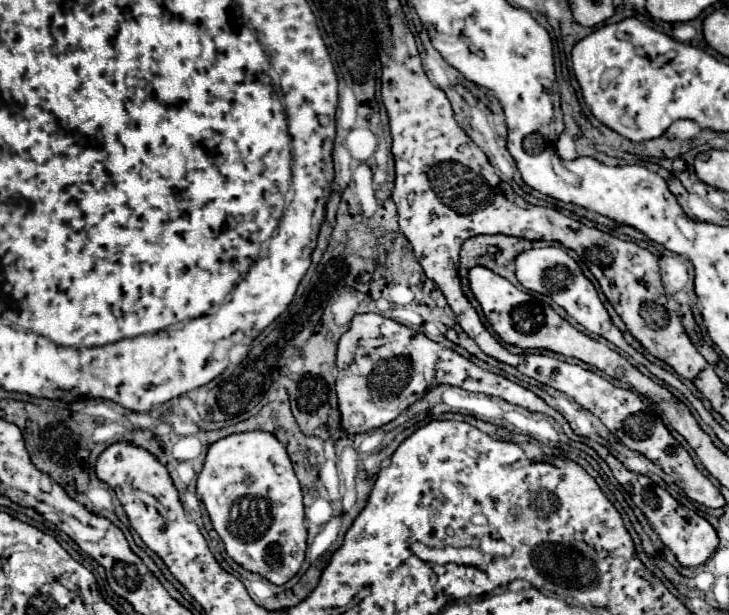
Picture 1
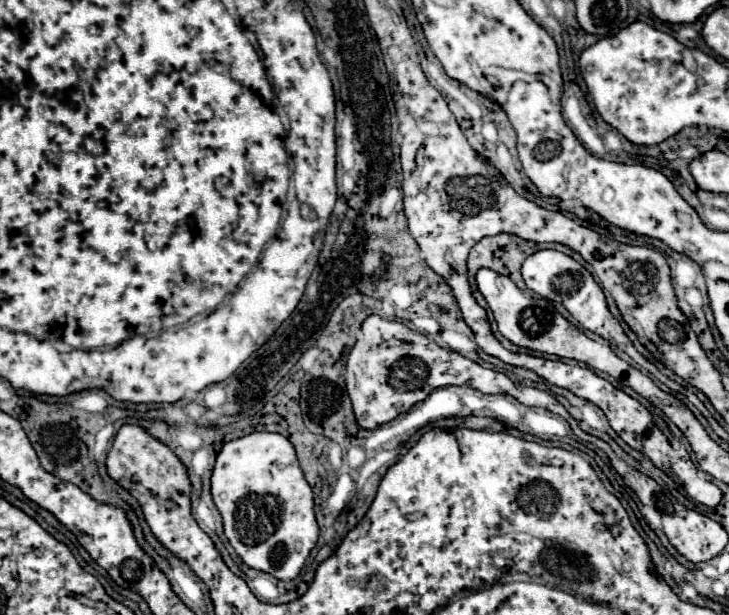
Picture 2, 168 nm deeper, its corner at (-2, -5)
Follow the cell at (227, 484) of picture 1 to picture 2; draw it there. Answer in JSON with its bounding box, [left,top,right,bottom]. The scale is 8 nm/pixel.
[211,431,319,581]

